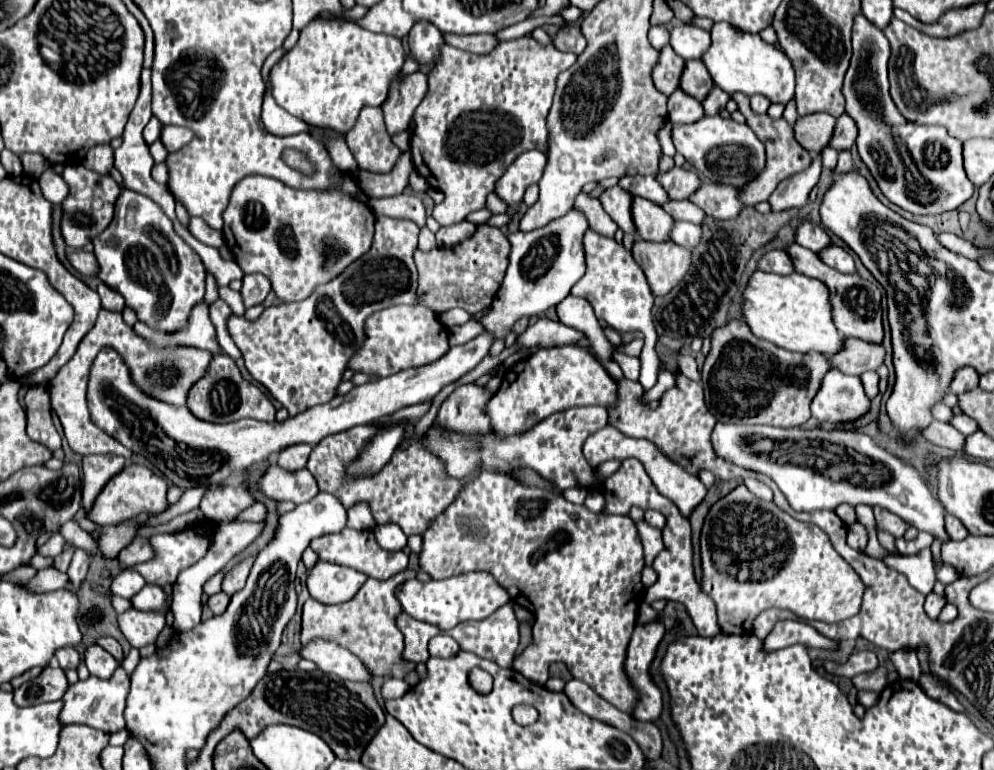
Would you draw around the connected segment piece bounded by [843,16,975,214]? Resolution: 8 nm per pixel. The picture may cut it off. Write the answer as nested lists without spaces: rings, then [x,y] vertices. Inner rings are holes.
[[[855,18],[853,58],[845,74],[845,112],[857,122],[857,148],[881,192],[899,208],[913,214],[943,214],[967,202],[975,186],[963,168],[963,142],[949,136],[943,126],[919,126],[907,122],[889,96],[887,80],[889,42],[867,18]],[[911,156],[911,160],[909,160]],[[911,164],[911,166],[909,166]],[[911,172],[911,180],[909,180]]]

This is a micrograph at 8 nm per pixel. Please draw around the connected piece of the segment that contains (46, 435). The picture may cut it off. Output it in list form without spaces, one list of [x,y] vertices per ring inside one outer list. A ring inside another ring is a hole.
[[[31,386],[25,394],[27,404],[27,434],[31,440],[51,448],[59,448],[61,440],[51,418],[51,398],[45,386]]]

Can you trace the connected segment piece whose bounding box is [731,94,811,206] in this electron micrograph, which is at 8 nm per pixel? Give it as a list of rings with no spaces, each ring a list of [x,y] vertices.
[[[733,94],[731,98],[739,104],[739,110],[747,118],[747,124],[757,134],[757,138],[763,140],[763,144],[767,148],[767,170],[763,170],[763,174],[759,176],[759,180],[755,178],[755,182],[751,182],[751,186],[743,186],[743,202],[747,202],[747,206],[755,206],[757,202],[767,200],[781,180],[785,180],[785,178],[789,178],[793,174],[799,174],[805,168],[809,168],[811,166],[811,156],[809,156],[809,152],[803,146],[799,146],[799,142],[795,140],[793,128],[783,118],[781,120],[771,120],[767,114],[763,114],[763,116],[755,114],[751,110],[751,106],[749,106],[749,96]]]

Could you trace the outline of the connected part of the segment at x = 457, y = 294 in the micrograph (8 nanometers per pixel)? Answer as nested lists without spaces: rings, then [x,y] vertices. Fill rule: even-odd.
[[[479,224],[477,232],[453,248],[435,248],[431,252],[415,252],[415,264],[419,270],[419,292],[423,294],[423,306],[433,312],[451,308],[463,308],[475,314],[489,306],[501,288],[509,258],[507,236],[497,226]]]

